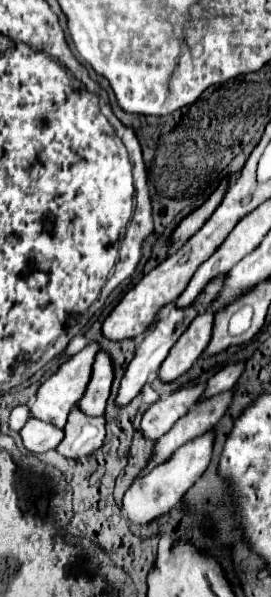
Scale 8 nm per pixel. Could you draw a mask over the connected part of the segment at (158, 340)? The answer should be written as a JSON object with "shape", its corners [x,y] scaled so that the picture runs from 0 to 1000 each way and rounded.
{"shape":[[[812,459],[804,466],[790,466],[790,472],[775,472],[775,479],[760,479],[760,486],[745,486],[745,492],[731,496],[731,506],[716,506],[716,513],[694,513],[694,519],[672,519],[672,516],[649,516],[649,513],[642,513],[642,516],[620,519],[620,526],[598,526],[598,529],[583,533],[583,539],[554,549],[554,556],[546,556],[546,559],[531,563],[531,570],[509,576],[494,603],[472,610],[472,620],[465,620],[458,633],[450,633],[450,643],[443,643],[443,653],[435,653],[435,667],[428,667],[428,677],[435,677],[435,680],[465,680],[465,677],[524,653],[524,647],[531,647],[539,637],[546,637],[546,630],[554,630],[568,620],[590,616],[590,610],[613,603],[627,583],[635,583],[642,573],[672,563],[672,556],[701,546],[701,539],[708,539],[731,526],[760,523],[768,513],[782,513],[790,499],[804,499],[804,492],[819,489],[827,469],[834,469],[834,459]]]}

